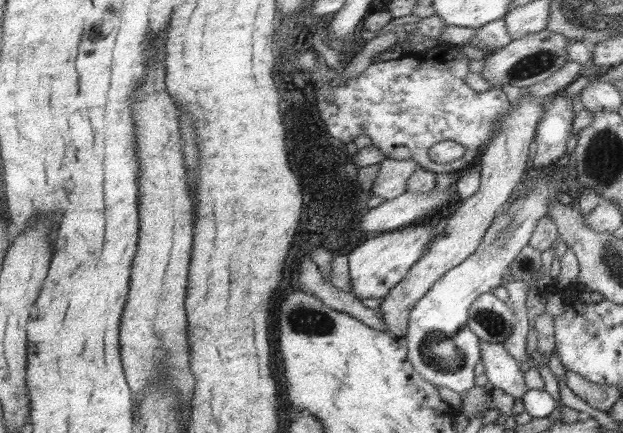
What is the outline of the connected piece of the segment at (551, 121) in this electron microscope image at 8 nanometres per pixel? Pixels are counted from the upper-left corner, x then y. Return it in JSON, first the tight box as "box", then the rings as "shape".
{"box":[531,92,582,168],"shape":[[[561,92],[561,97],[542,113],[535,139],[535,158],[531,160],[532,168],[553,165],[566,152],[567,140],[573,132],[573,110],[582,109],[582,104],[578,97],[580,93],[573,98],[573,103],[569,103],[565,94]]]}

